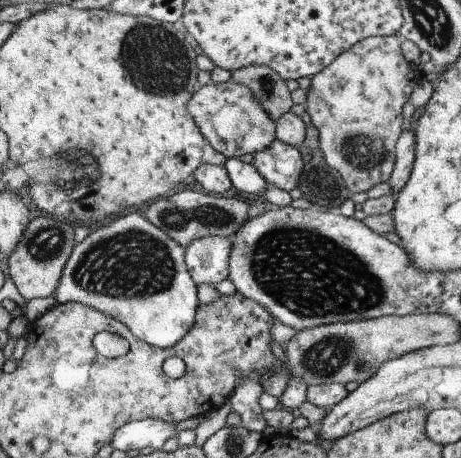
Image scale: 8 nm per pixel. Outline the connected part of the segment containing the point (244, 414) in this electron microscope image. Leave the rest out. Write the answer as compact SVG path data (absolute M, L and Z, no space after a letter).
M239 378L229 398L230 411L238 414L242 428L246 428L248 432L261 433L264 426L267 426L264 418L260 416L261 409L258 405L261 392L262 388L256 382Z

